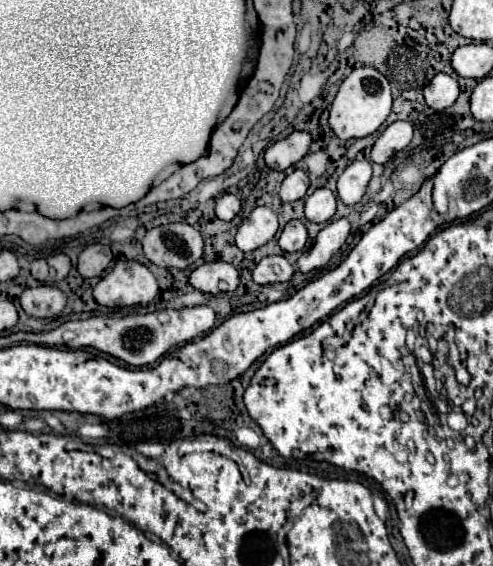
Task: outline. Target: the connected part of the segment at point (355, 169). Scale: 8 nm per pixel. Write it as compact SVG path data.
M352 162L338 178L338 198L346 206L354 206L362 200L366 186L372 176L372 164L370 162Z

